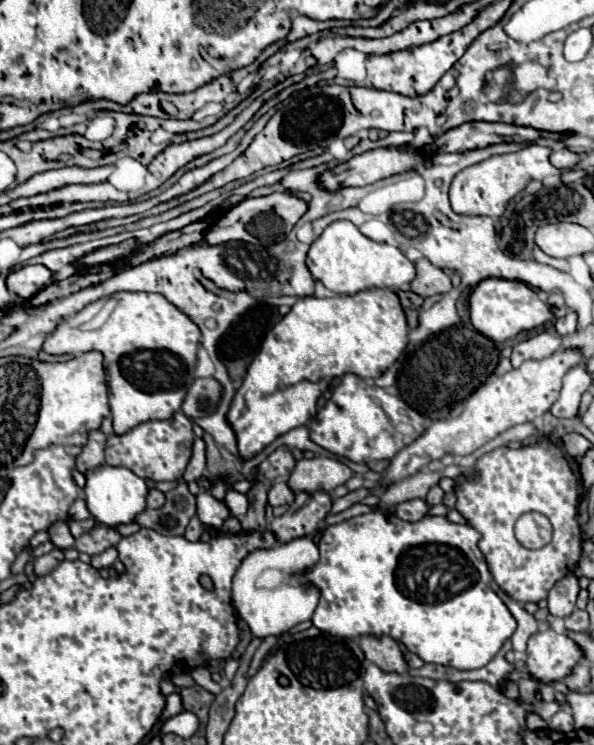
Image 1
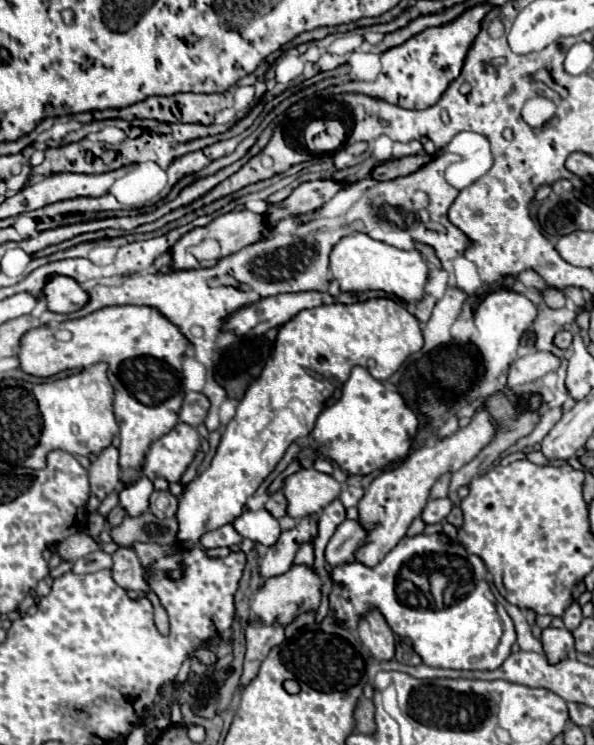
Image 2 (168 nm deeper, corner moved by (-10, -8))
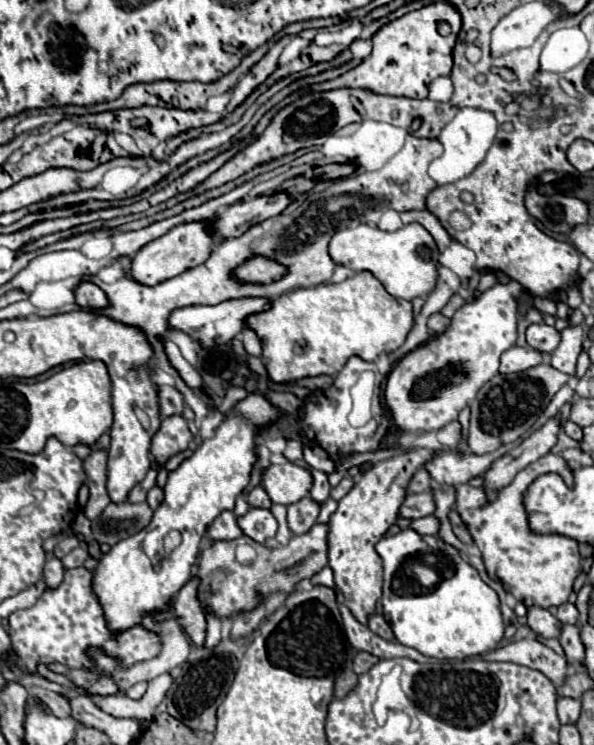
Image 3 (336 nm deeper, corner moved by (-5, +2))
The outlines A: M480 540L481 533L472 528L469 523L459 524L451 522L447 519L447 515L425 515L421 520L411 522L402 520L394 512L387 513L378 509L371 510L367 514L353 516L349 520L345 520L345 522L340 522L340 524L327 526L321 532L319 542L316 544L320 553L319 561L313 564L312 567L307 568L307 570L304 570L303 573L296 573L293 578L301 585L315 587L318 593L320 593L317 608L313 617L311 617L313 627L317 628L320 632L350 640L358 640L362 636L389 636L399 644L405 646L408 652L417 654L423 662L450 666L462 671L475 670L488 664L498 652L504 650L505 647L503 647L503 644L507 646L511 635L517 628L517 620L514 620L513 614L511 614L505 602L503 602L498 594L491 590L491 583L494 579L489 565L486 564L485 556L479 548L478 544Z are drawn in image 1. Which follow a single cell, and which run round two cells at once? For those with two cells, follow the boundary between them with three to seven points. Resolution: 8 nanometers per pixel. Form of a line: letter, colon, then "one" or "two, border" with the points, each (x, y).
A: one

